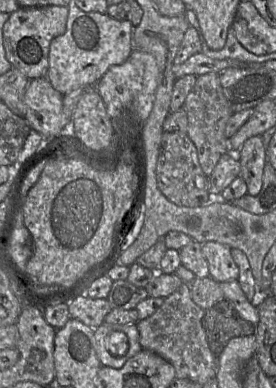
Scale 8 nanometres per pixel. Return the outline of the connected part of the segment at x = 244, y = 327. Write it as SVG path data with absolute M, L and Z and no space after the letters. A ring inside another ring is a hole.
M227 298L220 299L204 311L203 328L215 357L222 353L232 338L252 336L255 333L255 325L241 317L233 302Z

